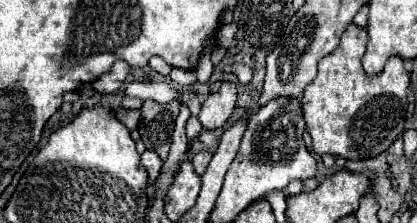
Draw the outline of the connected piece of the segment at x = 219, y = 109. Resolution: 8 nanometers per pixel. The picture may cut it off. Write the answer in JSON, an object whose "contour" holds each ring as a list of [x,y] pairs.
{"contour":[[[222,83],[218,93],[208,95],[208,99],[204,101],[202,109],[200,109],[200,123],[204,129],[220,129],[232,115],[236,107],[236,87],[232,83]]]}

